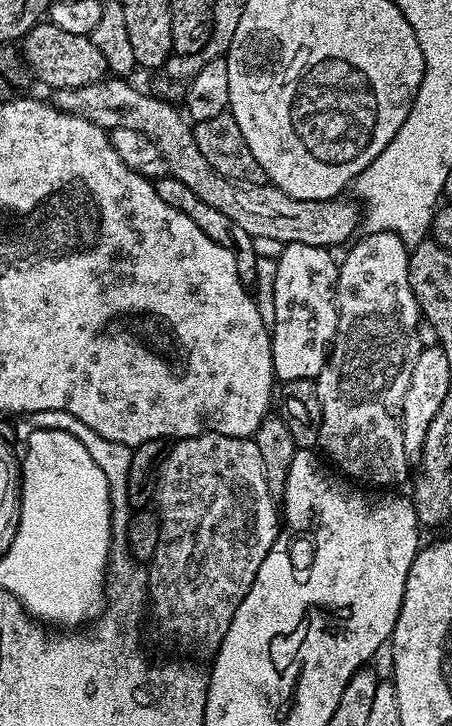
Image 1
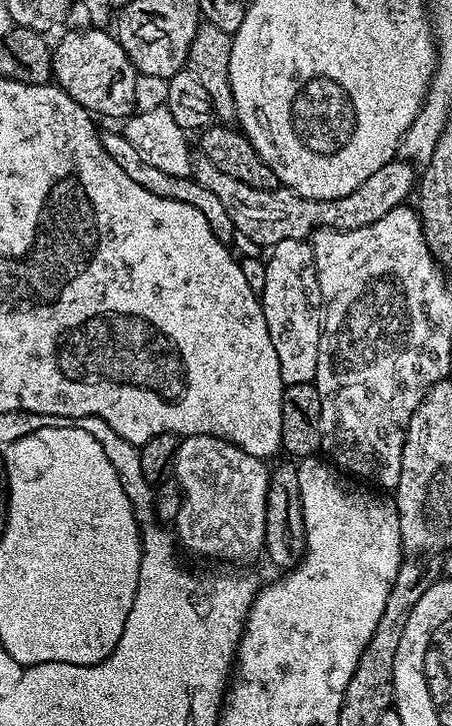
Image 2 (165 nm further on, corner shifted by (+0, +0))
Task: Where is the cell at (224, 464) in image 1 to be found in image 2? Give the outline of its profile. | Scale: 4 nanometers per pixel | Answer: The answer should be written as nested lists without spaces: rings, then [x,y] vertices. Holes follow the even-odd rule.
[[[217,436],[183,437],[176,451],[174,479],[184,491],[182,510],[178,510],[174,521],[174,535],[185,553],[205,556],[212,560],[248,560],[264,547],[266,530],[266,490],[270,468],[254,454],[246,454],[238,446]]]

